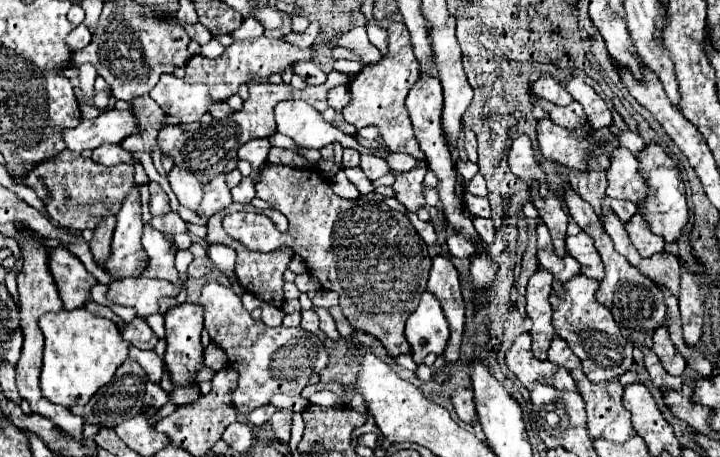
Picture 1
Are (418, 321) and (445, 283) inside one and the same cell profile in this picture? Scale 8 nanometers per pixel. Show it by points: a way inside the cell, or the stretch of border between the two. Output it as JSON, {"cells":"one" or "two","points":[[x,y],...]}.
{"cells":"two","points":[[426,290],[429,290],[430,293],[433,293],[440,300],[442,309],[446,314],[446,319],[450,324],[450,340],[443,354]]}

